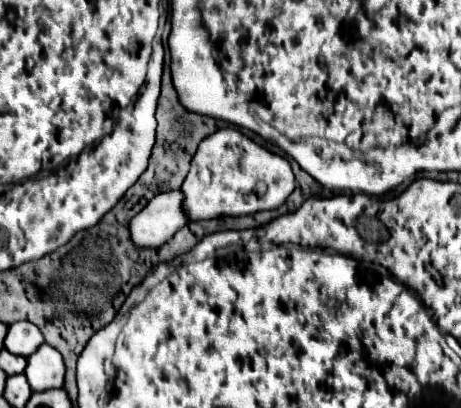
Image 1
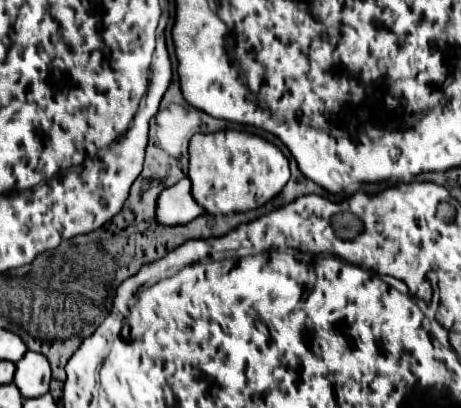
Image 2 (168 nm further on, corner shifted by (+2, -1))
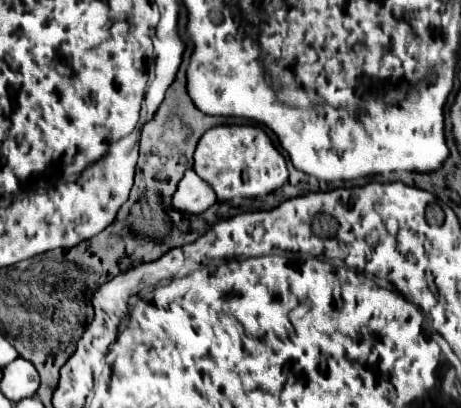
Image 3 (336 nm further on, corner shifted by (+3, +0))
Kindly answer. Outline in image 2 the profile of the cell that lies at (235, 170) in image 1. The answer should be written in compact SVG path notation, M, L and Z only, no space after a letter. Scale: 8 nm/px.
M220 130L214 134L196 134L190 140L192 196L210 214L228 214L254 210L274 198L290 180L286 156L258 134L246 130Z

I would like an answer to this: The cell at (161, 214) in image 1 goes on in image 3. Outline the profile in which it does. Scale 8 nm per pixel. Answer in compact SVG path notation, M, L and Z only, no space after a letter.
M189 169L185 173L185 177L179 181L177 191L173 193L171 205L185 213L203 213L215 201L217 199L215 199L213 189L209 185L205 185L205 181L193 169Z

